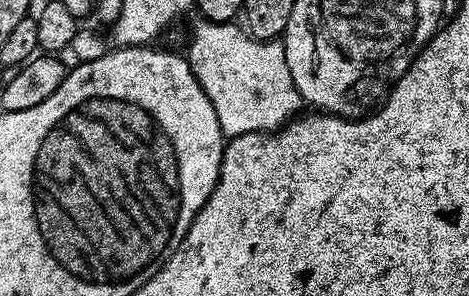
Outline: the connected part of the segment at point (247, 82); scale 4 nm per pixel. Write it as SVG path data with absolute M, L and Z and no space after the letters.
M200 21L192 31L192 48L186 51L186 58L206 97L210 97L214 113L218 113L218 125L225 137L279 131L302 107L294 77L290 77L290 65L286 63L286 49L283 42L254 39L243 26L236 25L232 21Z

